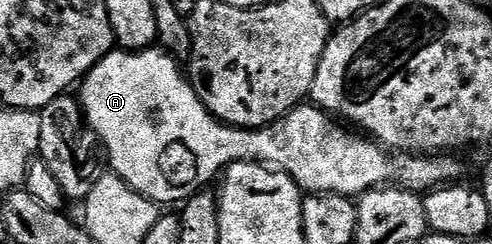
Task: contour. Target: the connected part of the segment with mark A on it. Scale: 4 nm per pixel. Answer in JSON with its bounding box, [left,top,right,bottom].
[81,47,463,207]

